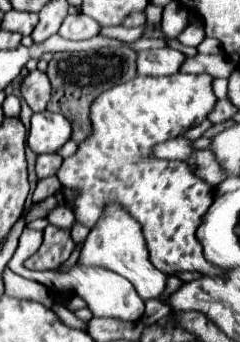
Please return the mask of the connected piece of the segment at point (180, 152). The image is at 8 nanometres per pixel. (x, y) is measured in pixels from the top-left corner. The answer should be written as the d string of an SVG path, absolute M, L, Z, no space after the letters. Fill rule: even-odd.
M177 137L177 139L171 139L171 141L165 141L165 143L159 143L153 147L153 155L159 157L159 159L189 159L191 153L193 153L193 141L187 139L187 137Z

